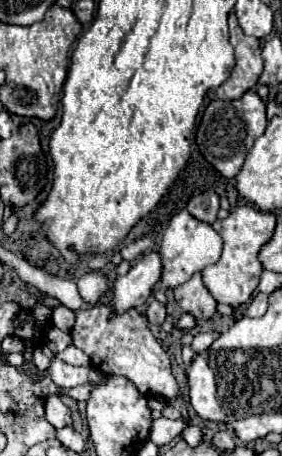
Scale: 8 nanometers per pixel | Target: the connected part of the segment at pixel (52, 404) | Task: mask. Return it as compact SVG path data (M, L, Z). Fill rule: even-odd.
M51 395L45 399L45 411L47 411L47 421L55 427L55 429L61 429L61 427L69 427L73 423L71 419L71 409L61 401L61 397L57 395Z

